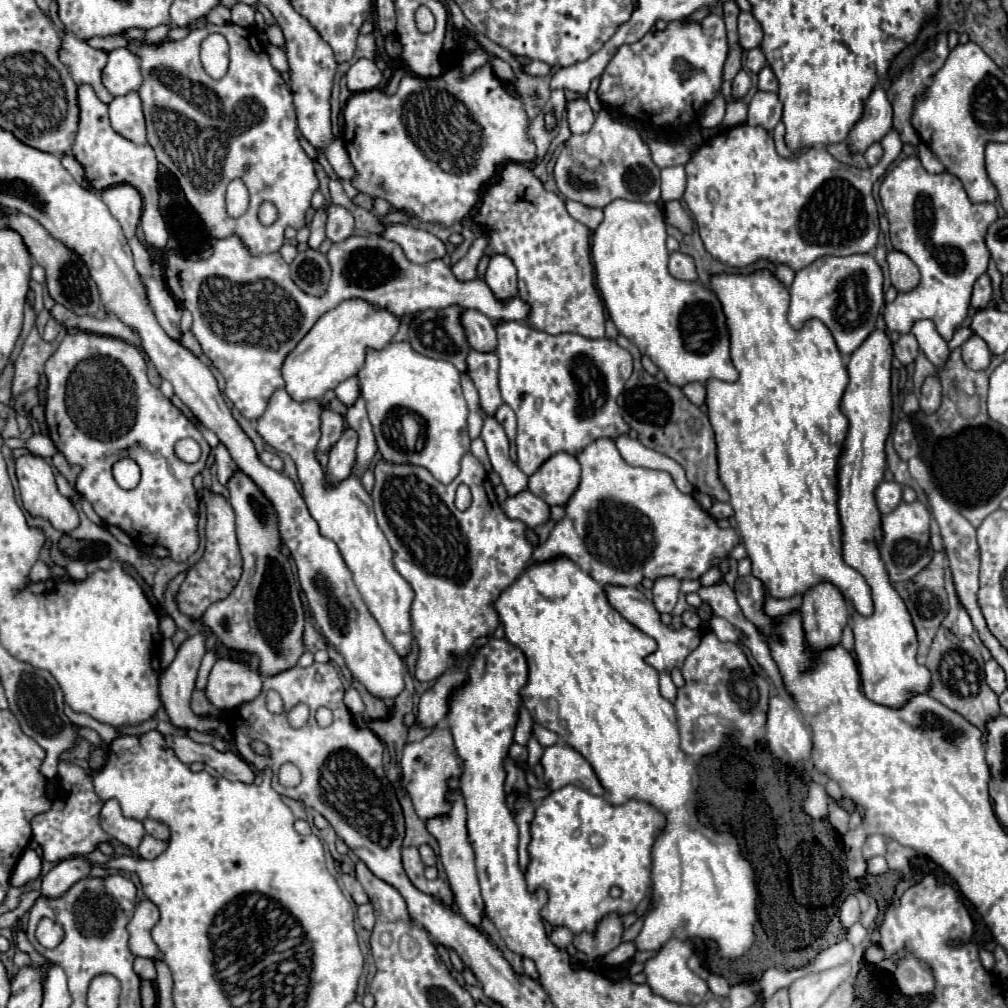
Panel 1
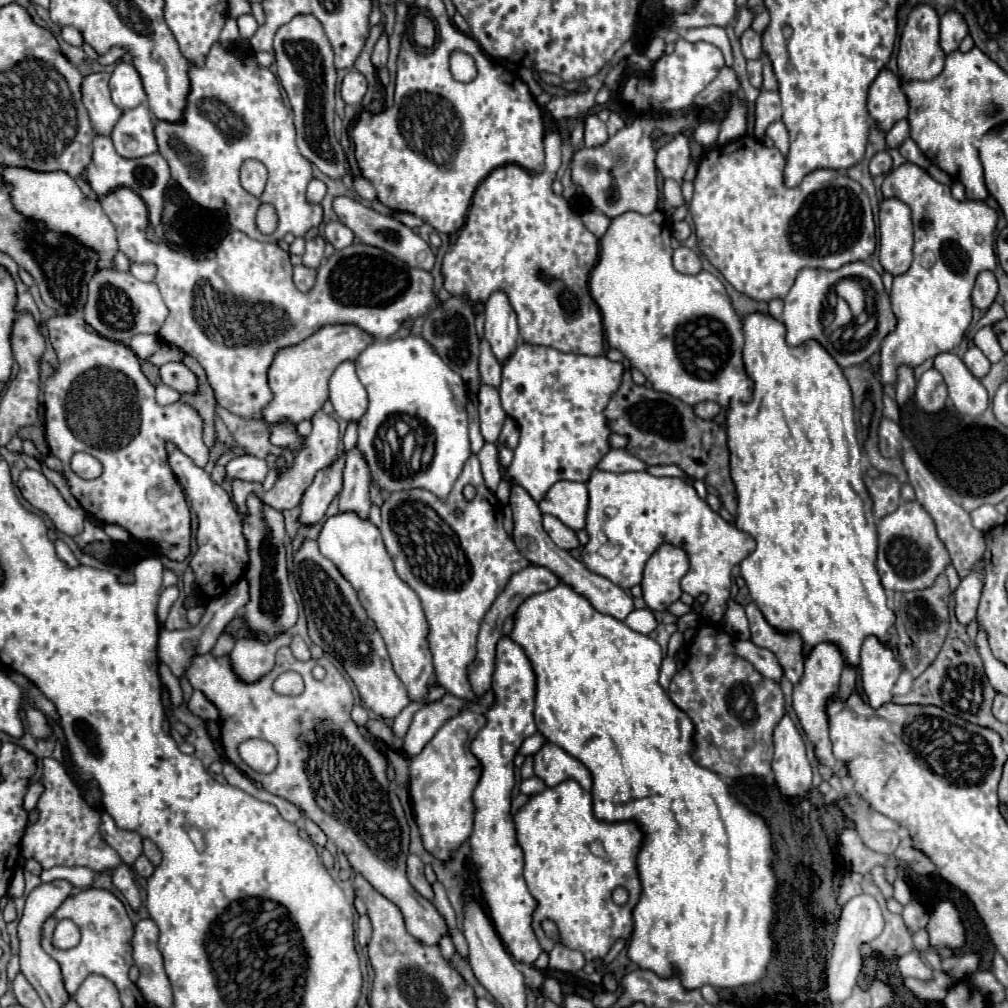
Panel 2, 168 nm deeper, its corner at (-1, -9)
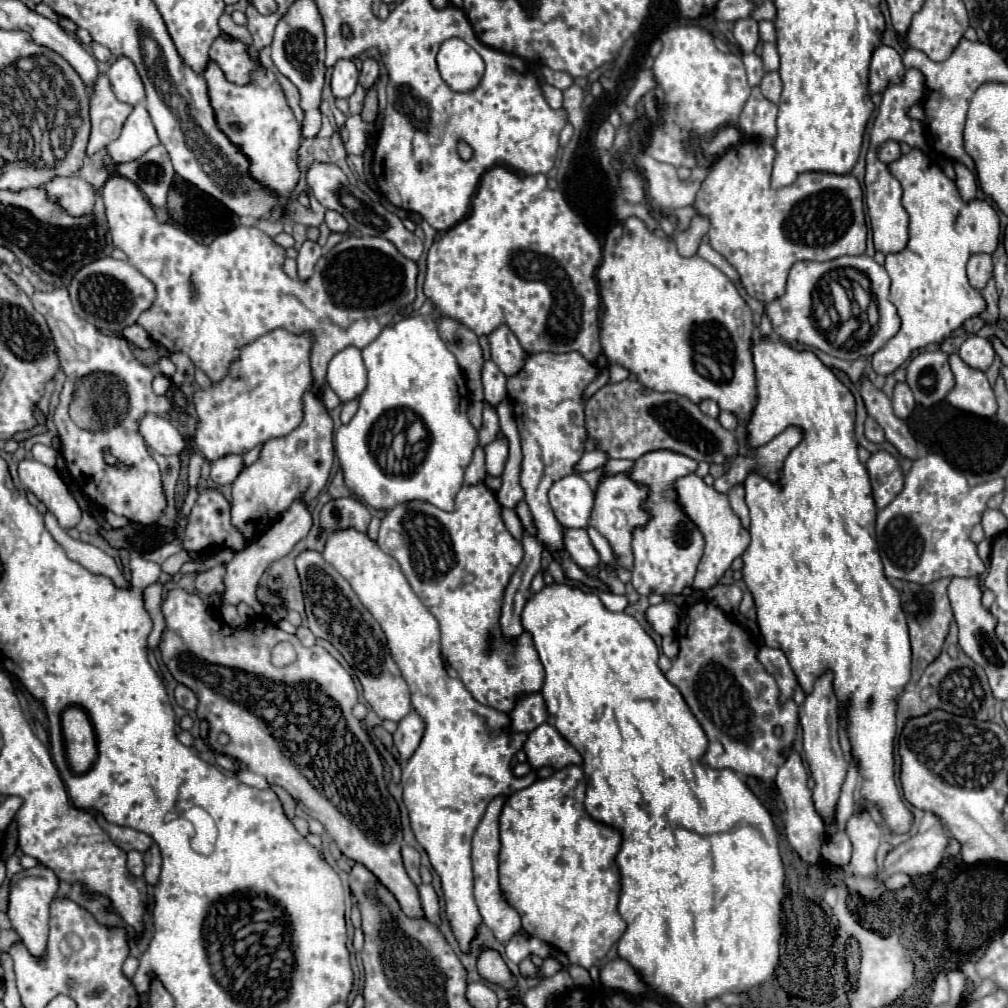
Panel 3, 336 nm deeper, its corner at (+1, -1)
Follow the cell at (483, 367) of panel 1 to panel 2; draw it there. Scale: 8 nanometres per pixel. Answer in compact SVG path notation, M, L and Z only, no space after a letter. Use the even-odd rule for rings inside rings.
M480 385L478 391L478 401L480 401L480 427L482 427L482 437L490 443L498 441L502 423L506 419L506 413L500 405L500 395L498 389L492 389L492 385Z

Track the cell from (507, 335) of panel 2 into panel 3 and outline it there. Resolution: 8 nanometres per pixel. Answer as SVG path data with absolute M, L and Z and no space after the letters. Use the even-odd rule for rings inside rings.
M502 325L494 333L490 333L488 339L492 349L492 361L498 365L498 369L502 369L506 377L514 377L514 373L520 373L522 361L526 359L526 351L512 335L512 331Z

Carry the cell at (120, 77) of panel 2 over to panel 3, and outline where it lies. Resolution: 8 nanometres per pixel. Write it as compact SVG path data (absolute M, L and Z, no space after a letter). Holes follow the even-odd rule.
M118 57L112 63L112 67L108 71L108 79L110 79L112 91L118 101L136 105L144 99L142 79L140 79L134 63L128 57Z

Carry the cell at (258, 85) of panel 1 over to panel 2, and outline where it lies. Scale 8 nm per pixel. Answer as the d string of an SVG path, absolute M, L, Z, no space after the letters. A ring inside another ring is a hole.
M214 43L204 67L190 63L188 79L190 93L182 121L154 119L158 153L168 161L172 177L188 197L204 209L226 211L230 227L256 241L276 243L286 233L304 237L310 227L318 227L322 223L322 205L306 199L312 163L298 151L292 111L284 105L276 75L268 67L260 67L252 53L238 55L238 49L224 49ZM246 159L258 159L268 169L266 189L260 199L240 185L238 171ZM260 203L272 203L278 211L280 223L272 235L262 235L256 229L254 219Z

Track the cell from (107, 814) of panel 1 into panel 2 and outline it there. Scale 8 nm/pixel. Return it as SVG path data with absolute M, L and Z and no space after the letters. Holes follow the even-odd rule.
M104 813L102 815L102 823L100 823L100 833L104 837L104 841L118 851L118 855L122 857L124 863L132 865L140 855L142 855L142 837L136 831L126 831L126 829L118 829L114 819Z

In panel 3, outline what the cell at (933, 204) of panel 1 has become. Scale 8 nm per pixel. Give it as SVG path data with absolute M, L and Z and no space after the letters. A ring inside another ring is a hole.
M912 149L908 155L902 155L898 161L890 163L892 175L902 185L902 207L906 209L908 221L908 243L904 251L886 255L884 269L888 271L892 285L890 285L890 301L898 309L900 317L900 331L872 357L872 367L878 375L894 373L902 363L906 363L916 349L924 349L930 343L942 343L952 331L962 327L964 321L980 315L986 311L986 301L978 289L968 283L966 277L966 263L970 255L976 253L994 253L1000 239L1000 219L998 213L986 201L962 201L958 195L956 183L950 181L944 171L930 161L930 157L920 151Z

